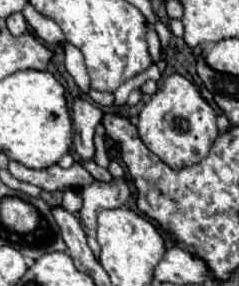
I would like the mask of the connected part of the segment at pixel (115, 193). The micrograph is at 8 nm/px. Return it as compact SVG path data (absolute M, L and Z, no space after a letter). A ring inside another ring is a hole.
M111 179L109 183L93 181L79 189L83 199L83 209L79 211L79 221L87 231L97 227L97 213L103 209L119 209L129 199L129 187L123 179Z

